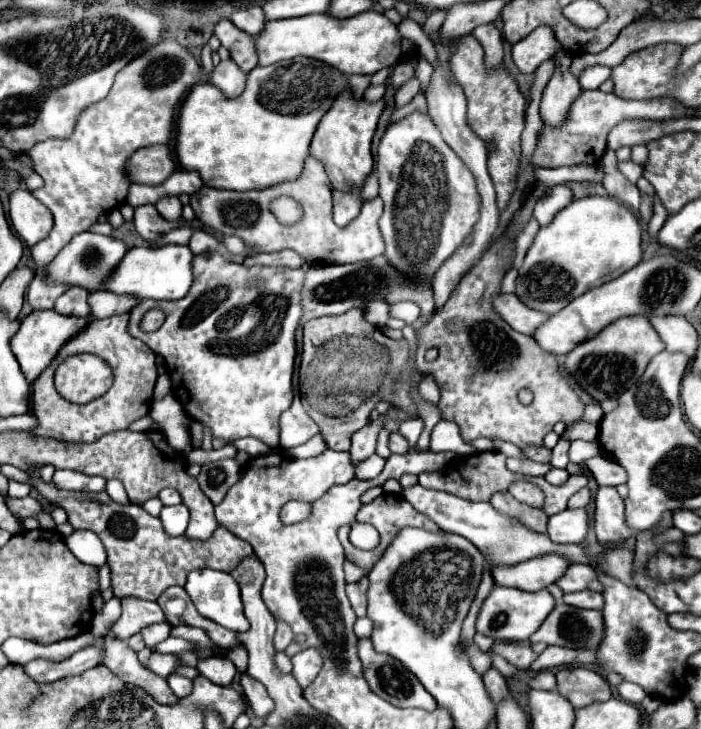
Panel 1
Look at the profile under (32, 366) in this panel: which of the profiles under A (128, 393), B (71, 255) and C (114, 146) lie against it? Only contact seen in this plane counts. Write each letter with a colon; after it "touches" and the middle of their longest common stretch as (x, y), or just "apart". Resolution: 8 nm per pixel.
A: touches (59, 349)
B: apart
C: touches (43, 309)

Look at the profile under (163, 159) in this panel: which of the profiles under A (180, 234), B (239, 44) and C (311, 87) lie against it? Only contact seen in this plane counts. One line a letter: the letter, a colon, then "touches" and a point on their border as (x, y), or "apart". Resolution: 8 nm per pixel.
A: apart
B: apart
C: touches (176, 159)

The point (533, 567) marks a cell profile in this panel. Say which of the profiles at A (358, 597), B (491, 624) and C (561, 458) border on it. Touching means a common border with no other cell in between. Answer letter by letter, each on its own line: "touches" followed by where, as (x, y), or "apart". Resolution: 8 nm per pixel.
A: apart
B: touches (520, 589)
C: apart

